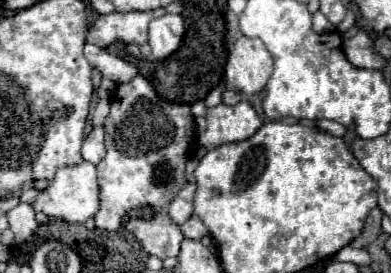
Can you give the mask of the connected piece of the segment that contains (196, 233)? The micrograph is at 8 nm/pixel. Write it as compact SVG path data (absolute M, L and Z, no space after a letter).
M192 216L188 222L182 224L182 232L186 238L192 238L192 240L202 240L204 236L208 236L208 228L204 226L204 222L198 218L198 216Z

